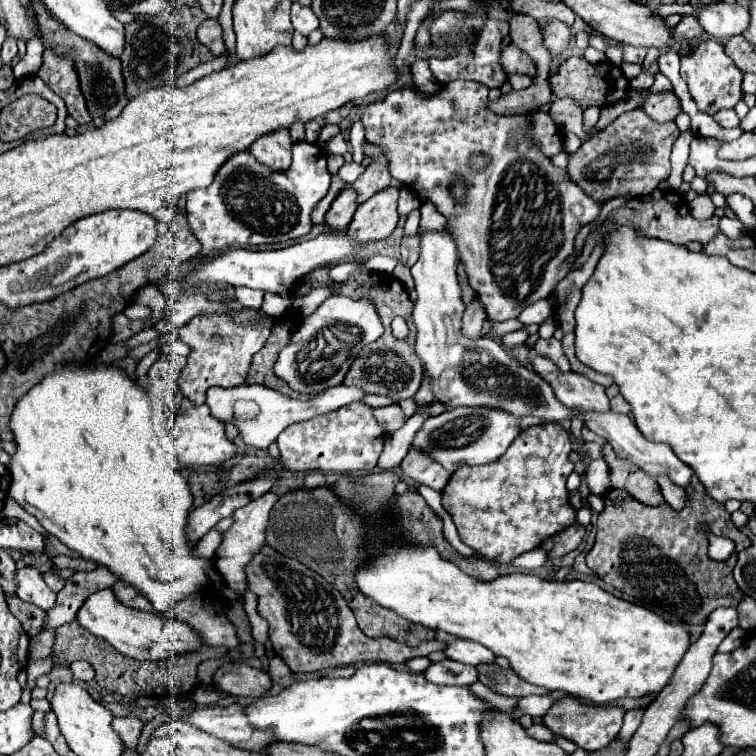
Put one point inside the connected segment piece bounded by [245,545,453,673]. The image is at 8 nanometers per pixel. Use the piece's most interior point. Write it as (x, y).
(311, 627)

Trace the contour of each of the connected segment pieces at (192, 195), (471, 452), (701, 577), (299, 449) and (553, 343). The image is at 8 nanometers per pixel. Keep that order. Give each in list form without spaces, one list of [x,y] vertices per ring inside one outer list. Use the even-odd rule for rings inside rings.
[[[315,143],[293,145],[293,163],[287,173],[273,173],[257,163],[249,151],[235,153],[209,187],[187,193],[187,217],[203,245],[201,255],[225,247],[285,243],[307,235],[311,231],[311,211],[327,195],[329,183],[327,153]]]
[[[459,407],[445,411],[437,417],[429,417],[419,429],[419,433],[415,435],[411,449],[425,451],[449,473],[455,473],[461,465],[485,465],[497,461],[517,435],[519,435],[519,419],[505,411],[487,409],[487,407],[479,407],[479,409]]]
[[[693,477],[693,479],[691,479],[691,483],[689,483],[689,487],[687,487],[685,491],[687,491],[689,501],[687,501],[687,505],[685,505],[681,511],[671,509],[667,503],[665,503],[665,505],[659,505],[659,507],[641,505],[637,499],[629,497],[629,493],[625,493],[625,489],[613,489],[613,491],[609,491],[609,493],[605,495],[605,509],[599,513],[599,519],[597,519],[597,541],[595,541],[593,549],[587,553],[587,565],[589,565],[589,569],[591,569],[591,571],[595,571],[595,573],[597,573],[597,575],[607,583],[607,585],[613,585],[615,589],[621,589],[623,593],[637,597],[637,601],[639,601],[643,607],[653,609],[653,611],[655,611],[655,613],[659,613],[665,621],[677,621],[677,623],[683,623],[683,625],[701,625],[701,623],[705,623],[707,615],[709,615],[713,609],[717,609],[717,607],[737,607],[737,605],[741,603],[741,599],[745,597],[745,593],[743,593],[743,591],[739,589],[739,585],[733,581],[733,567],[735,567],[735,561],[737,561],[737,553],[739,553],[741,549],[747,549],[747,547],[751,545],[751,539],[749,539],[741,529],[737,529],[737,527],[733,525],[731,515],[725,511],[723,503],[713,501],[713,499],[705,493],[705,487],[701,485],[701,481],[699,481],[697,477]],[[699,523],[707,523],[713,535],[727,537],[727,539],[731,539],[731,541],[735,543],[735,551],[731,553],[731,557],[729,557],[729,559],[725,559],[725,561],[715,561],[715,559],[711,559],[711,557],[707,555],[709,539],[705,537],[705,533],[697,533],[697,531],[699,531],[699,529],[697,529],[697,527],[699,527]]]
[[[351,403],[333,413],[319,415],[309,421],[301,421],[297,425],[289,425],[279,439],[281,465],[283,469],[297,471],[333,471],[333,473],[349,473],[349,471],[371,471],[377,465],[377,459],[383,451],[385,431],[375,423],[373,409],[363,403]]]
[[[555,337],[539,339],[539,341],[535,343],[535,349],[537,349],[541,355],[549,357],[551,361],[555,361],[555,365],[557,365],[561,371],[571,371],[569,361],[567,361],[567,357],[565,357],[565,353],[563,353],[563,347],[561,347],[561,341],[557,341]]]

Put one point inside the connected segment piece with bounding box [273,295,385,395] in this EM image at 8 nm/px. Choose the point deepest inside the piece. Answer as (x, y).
(321, 350)

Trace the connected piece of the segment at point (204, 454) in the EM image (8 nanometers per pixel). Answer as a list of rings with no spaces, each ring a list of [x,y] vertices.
[[[193,405],[187,407],[183,415],[177,417],[175,425],[169,431],[173,443],[175,443],[175,455],[183,467],[191,465],[215,465],[215,463],[225,463],[237,455],[237,445],[227,439],[225,435],[225,423],[217,421],[207,405]]]

